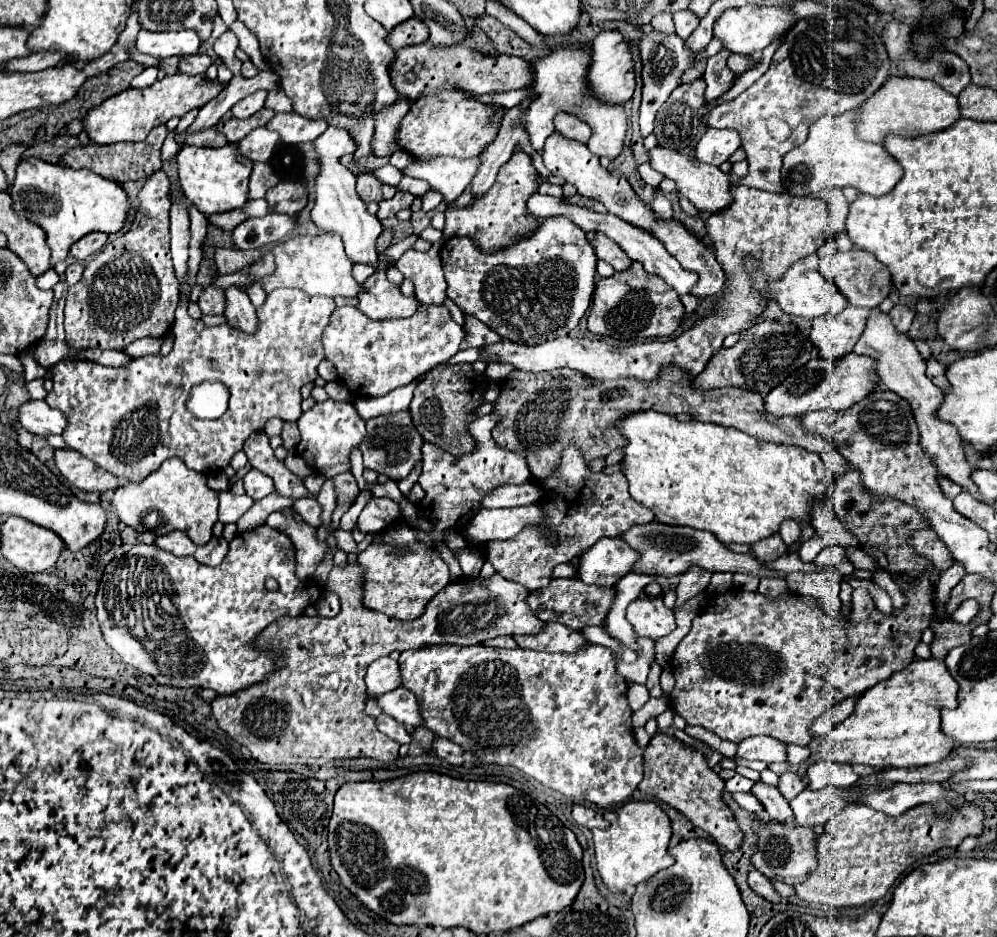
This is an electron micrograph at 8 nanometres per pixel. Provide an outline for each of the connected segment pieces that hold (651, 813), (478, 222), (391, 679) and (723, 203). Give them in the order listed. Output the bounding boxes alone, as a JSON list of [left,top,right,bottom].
[[592,802,674,892],[444,150,540,252],[365,657,400,696],[650,146,730,212]]

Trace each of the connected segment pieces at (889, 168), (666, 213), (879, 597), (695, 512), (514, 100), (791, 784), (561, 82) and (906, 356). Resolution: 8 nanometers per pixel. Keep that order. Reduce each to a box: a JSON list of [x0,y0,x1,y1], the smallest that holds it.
[[780,110,904,196],[650,194,674,220],[848,579,894,614],[616,410,834,544],[474,89,537,110],[778,772,804,800],[524,44,626,162],[854,308,976,496]]

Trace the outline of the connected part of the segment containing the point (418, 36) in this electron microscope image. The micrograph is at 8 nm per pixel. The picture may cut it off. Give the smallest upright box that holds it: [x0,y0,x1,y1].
[388,18,428,50]

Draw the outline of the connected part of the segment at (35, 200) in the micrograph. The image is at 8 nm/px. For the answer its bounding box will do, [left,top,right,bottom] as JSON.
[10,158,128,268]

